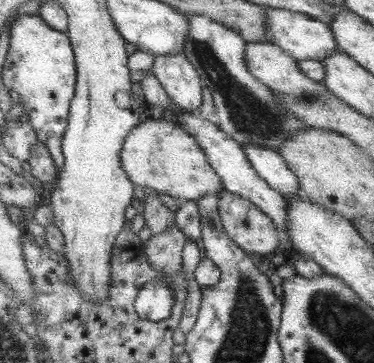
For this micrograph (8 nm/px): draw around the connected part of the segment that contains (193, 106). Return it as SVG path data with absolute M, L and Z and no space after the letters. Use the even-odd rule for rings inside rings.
M184 53L155 56L152 72L178 108L182 111L198 112L202 104L204 84L198 69Z

